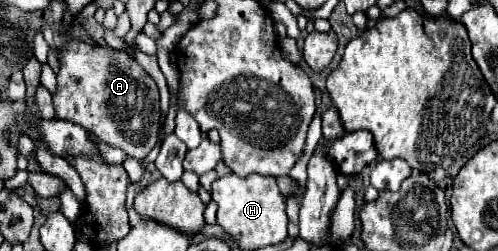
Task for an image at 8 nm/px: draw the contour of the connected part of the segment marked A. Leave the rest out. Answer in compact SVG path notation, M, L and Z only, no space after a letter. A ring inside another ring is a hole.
M83 39L65 41L65 45L59 49L59 61L61 61L61 67L57 73L57 89L53 91L55 115L65 121L81 123L99 141L103 141L109 147L123 149L129 157L145 159L155 147L159 119L161 119L159 89L153 77L129 53L121 49L91 45L91 43L85 43Z

